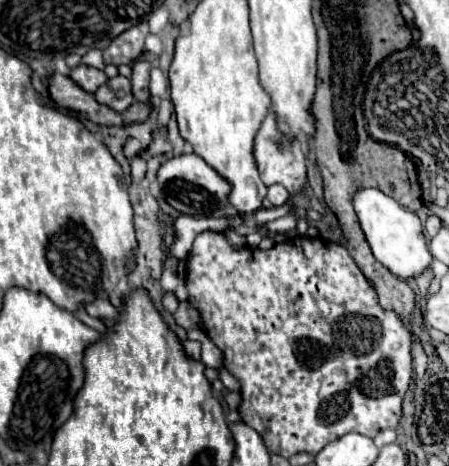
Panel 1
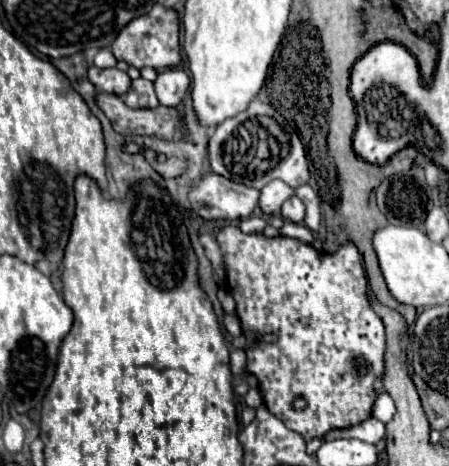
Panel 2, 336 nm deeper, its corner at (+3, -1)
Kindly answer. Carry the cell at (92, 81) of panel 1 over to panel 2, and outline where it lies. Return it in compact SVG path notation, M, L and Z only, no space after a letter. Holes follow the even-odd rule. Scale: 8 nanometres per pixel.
M96 66L88 68L88 78L90 82L98 88L98 92L108 92L108 94L126 94L126 90L130 88L130 76L118 68L106 68L100 70Z

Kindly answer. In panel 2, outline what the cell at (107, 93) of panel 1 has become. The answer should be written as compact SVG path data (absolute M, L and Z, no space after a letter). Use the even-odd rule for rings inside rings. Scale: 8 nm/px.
M138 78L132 82L130 90L124 94L124 102L130 108L156 108L156 106L160 106L156 92L154 92L154 84L144 78Z

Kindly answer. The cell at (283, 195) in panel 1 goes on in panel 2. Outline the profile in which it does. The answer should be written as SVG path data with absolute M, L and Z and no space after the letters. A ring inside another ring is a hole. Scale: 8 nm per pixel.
M290 198L284 202L282 206L282 218L286 222L296 222L296 224L302 224L304 222L304 216L306 216L306 206L302 204L300 198Z

